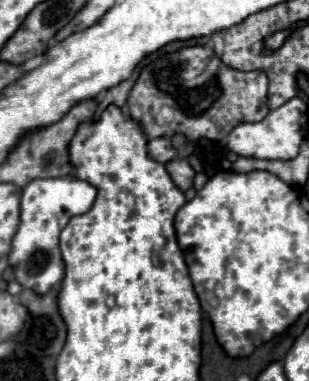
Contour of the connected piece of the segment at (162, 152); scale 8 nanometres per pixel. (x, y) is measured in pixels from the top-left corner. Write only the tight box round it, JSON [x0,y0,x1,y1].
[148,138,178,164]

